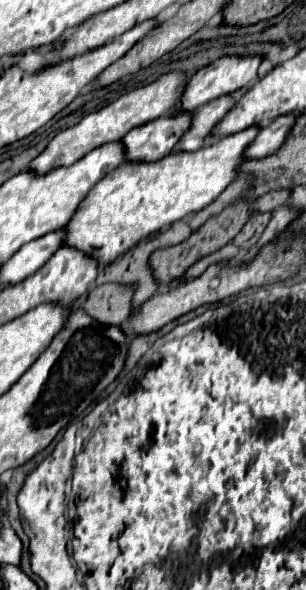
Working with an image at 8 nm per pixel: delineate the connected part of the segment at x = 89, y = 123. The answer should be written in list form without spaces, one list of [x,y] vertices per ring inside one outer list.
[[[183,70],[167,72],[167,74],[159,76],[155,82],[151,82],[147,86],[139,86],[139,88],[119,96],[115,102],[107,104],[105,108],[87,114],[79,124],[59,132],[49,142],[49,146],[29,164],[29,168],[37,170],[37,172],[47,172],[51,168],[71,166],[73,162],[83,158],[93,148],[97,148],[101,144],[107,144],[111,140],[121,140],[121,136],[125,136],[125,132],[129,132],[131,128],[141,126],[141,124],[145,124],[149,120],[155,120],[159,116],[167,116],[169,110],[173,110],[173,104],[177,104],[177,96],[181,96],[181,84],[185,84],[185,80],[189,80],[189,76],[191,74],[187,74]]]

